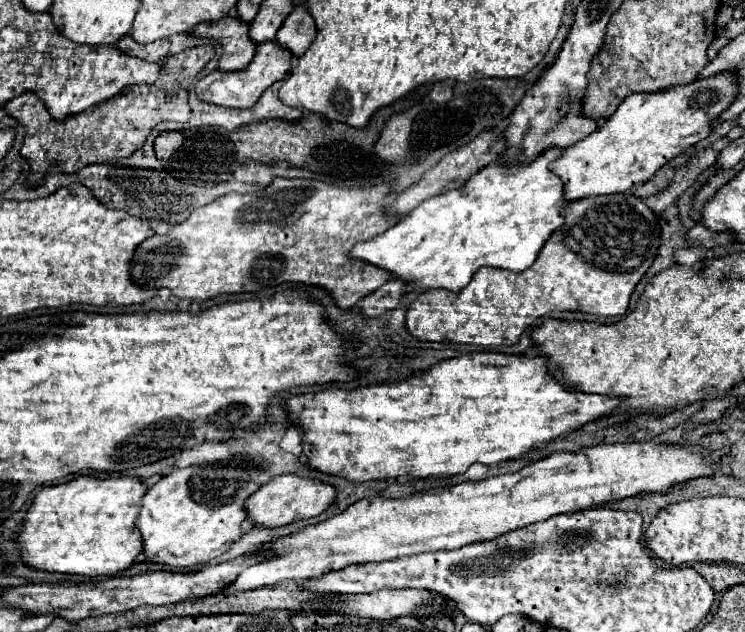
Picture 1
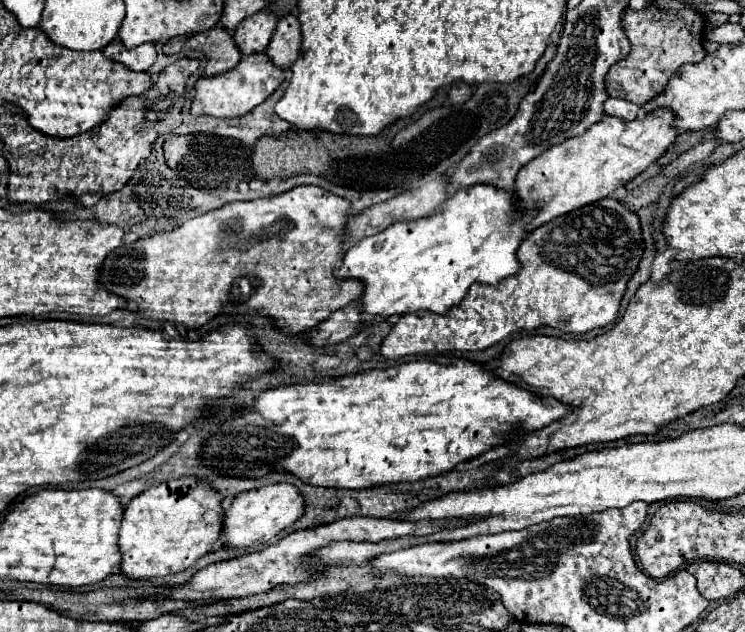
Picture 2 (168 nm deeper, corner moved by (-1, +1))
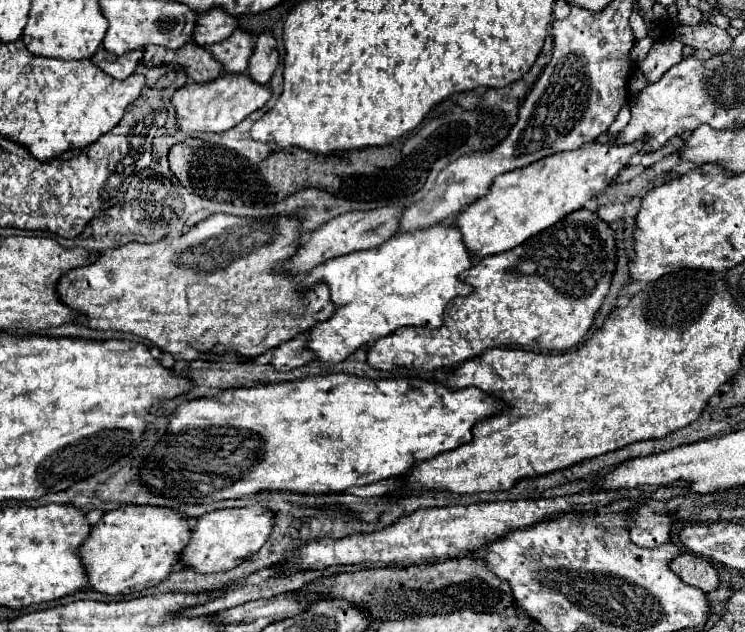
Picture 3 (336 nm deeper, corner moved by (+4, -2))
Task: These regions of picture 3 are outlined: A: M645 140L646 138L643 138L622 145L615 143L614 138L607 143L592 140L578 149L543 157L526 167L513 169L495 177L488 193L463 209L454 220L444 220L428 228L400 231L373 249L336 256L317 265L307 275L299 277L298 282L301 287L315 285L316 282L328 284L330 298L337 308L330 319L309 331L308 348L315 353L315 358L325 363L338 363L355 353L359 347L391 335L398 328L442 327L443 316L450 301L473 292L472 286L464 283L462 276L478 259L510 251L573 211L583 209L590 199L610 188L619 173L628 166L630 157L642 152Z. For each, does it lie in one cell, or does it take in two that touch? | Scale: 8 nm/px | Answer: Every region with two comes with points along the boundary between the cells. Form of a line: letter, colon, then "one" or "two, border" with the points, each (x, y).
A: two, border (454, 220), (463, 242), (477, 259)

